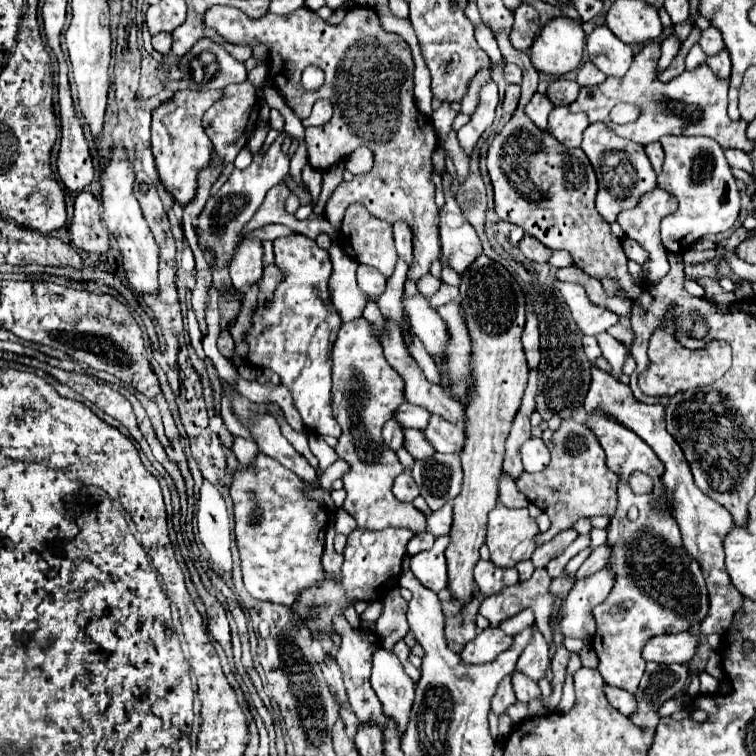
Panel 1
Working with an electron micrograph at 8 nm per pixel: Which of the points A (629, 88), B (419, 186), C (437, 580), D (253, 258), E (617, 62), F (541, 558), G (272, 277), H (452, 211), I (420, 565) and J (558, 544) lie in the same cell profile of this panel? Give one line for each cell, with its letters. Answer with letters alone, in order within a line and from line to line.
A
B
C I
D
E
F J
G
H

